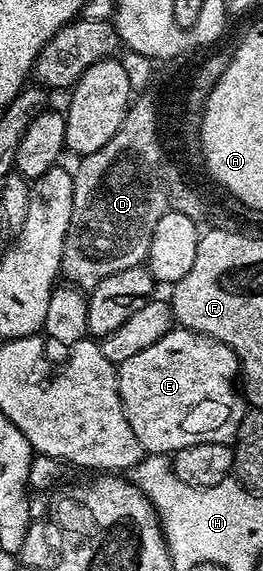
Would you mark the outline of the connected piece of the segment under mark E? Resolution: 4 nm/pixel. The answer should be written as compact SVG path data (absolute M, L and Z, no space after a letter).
M174 327L166 335L162 335L162 339L158 339L158 343L150 343L150 347L138 351L138 355L130 355L130 359L122 362L118 367L118 376L120 379L120 398L122 399L122 407L126 411L126 419L130 423L130 431L134 431L134 435L138 438L138 443L142 443L145 454L173 455L172 453L178 452L179 449L181 451L187 451L191 444L229 444L235 442L240 420L246 412L246 402L241 390L238 388L240 361L236 358L236 352L226 343L222 343L213 337L207 337L204 333L195 333L192 329Z

